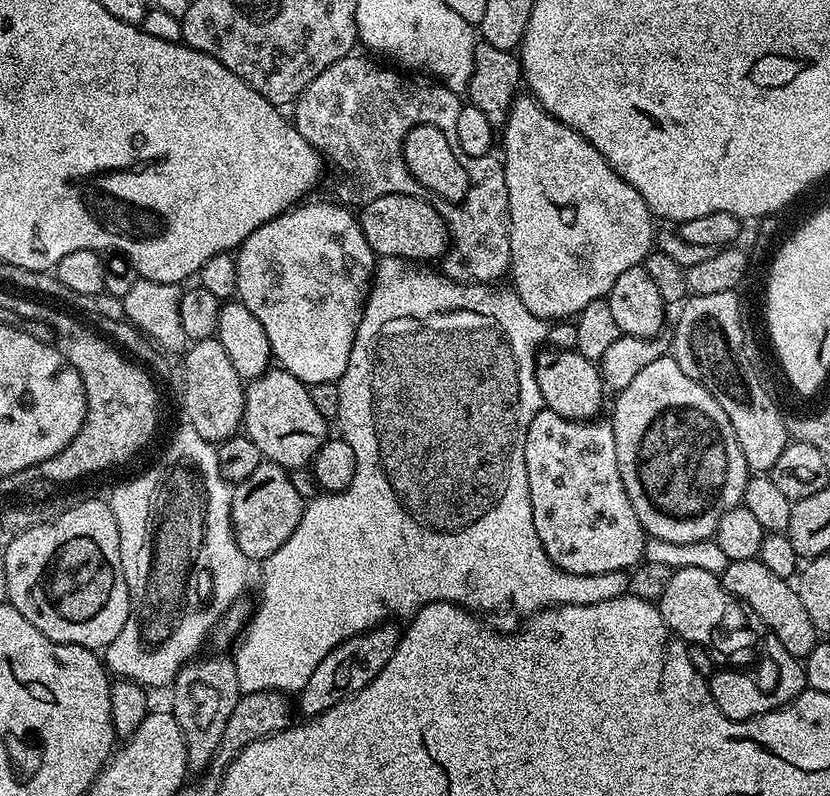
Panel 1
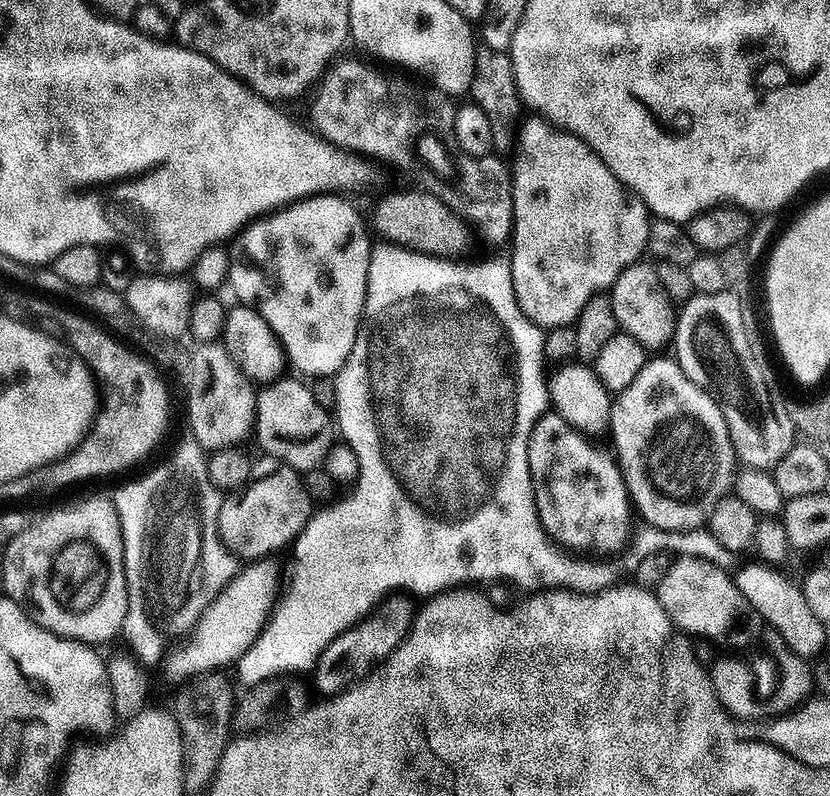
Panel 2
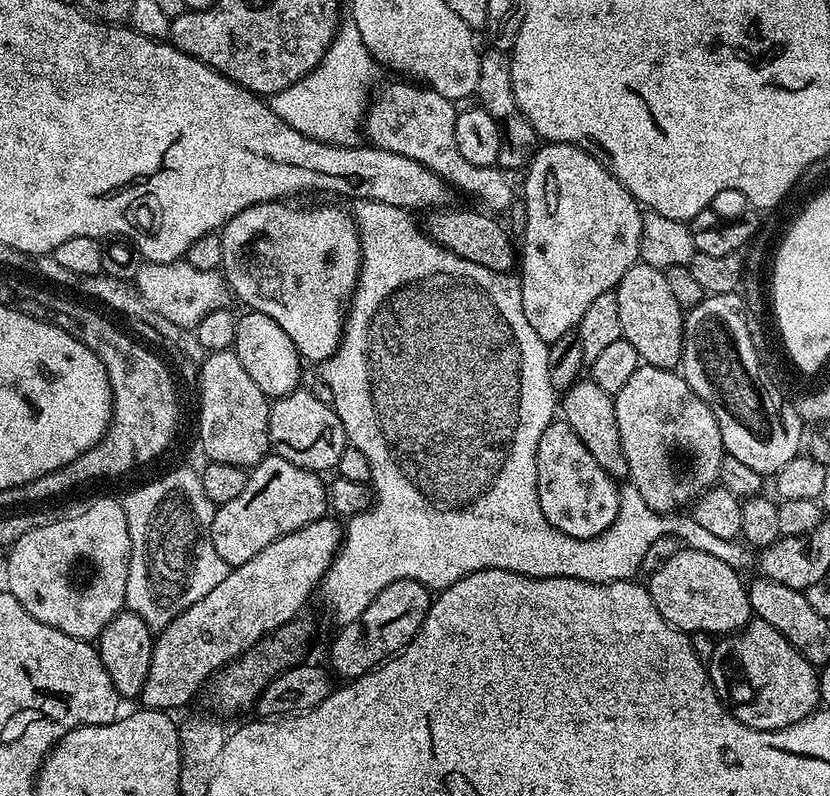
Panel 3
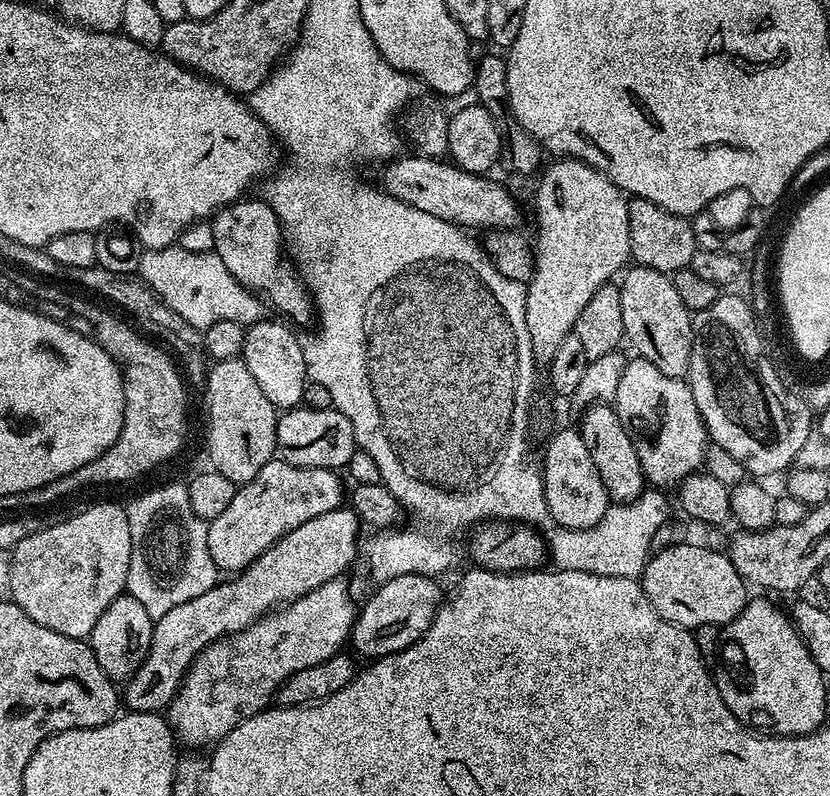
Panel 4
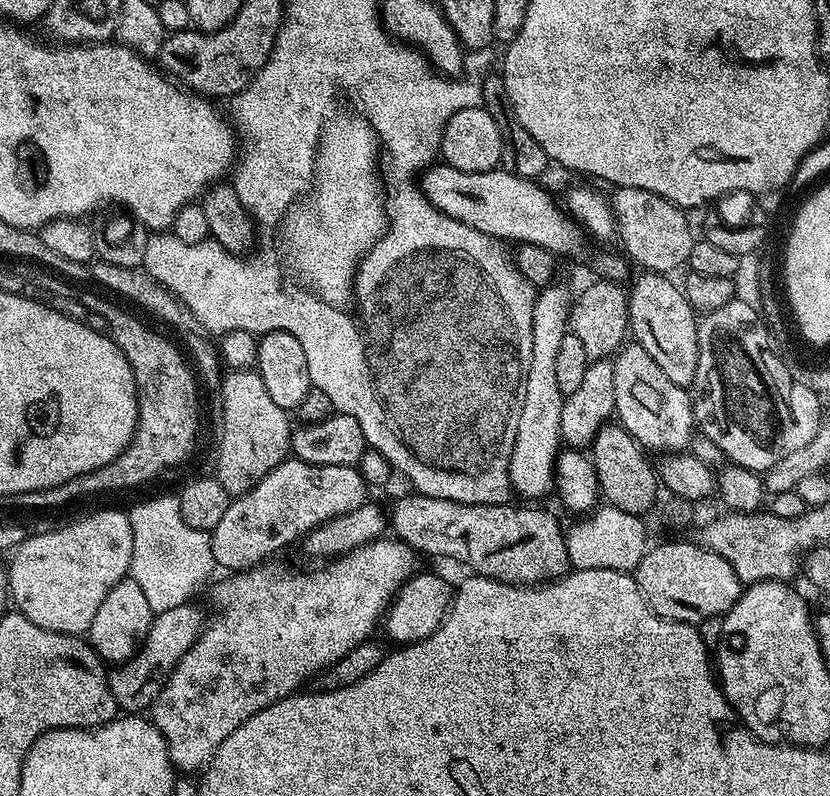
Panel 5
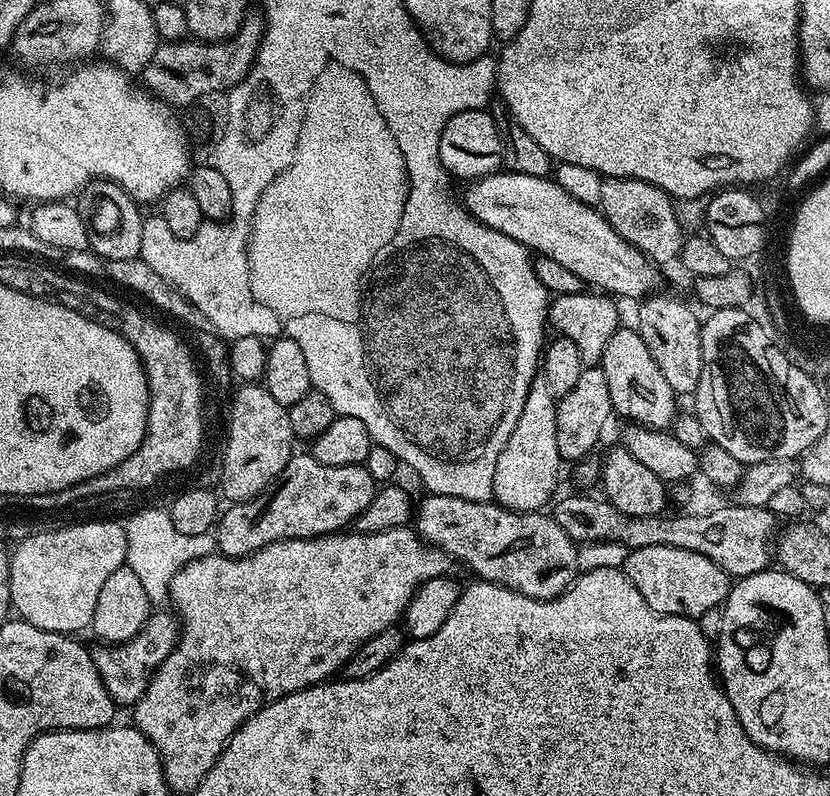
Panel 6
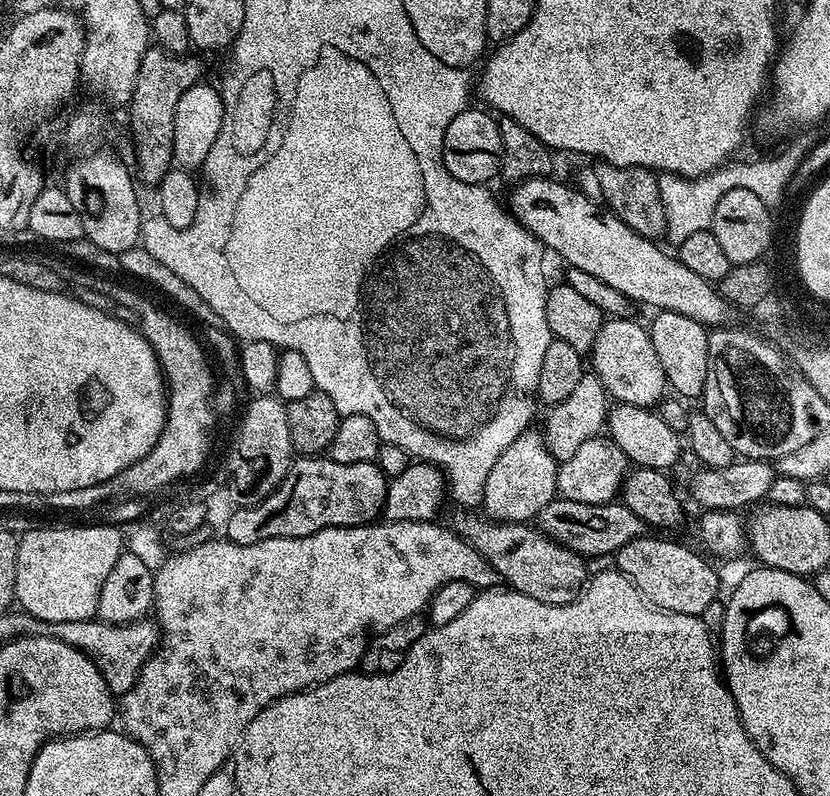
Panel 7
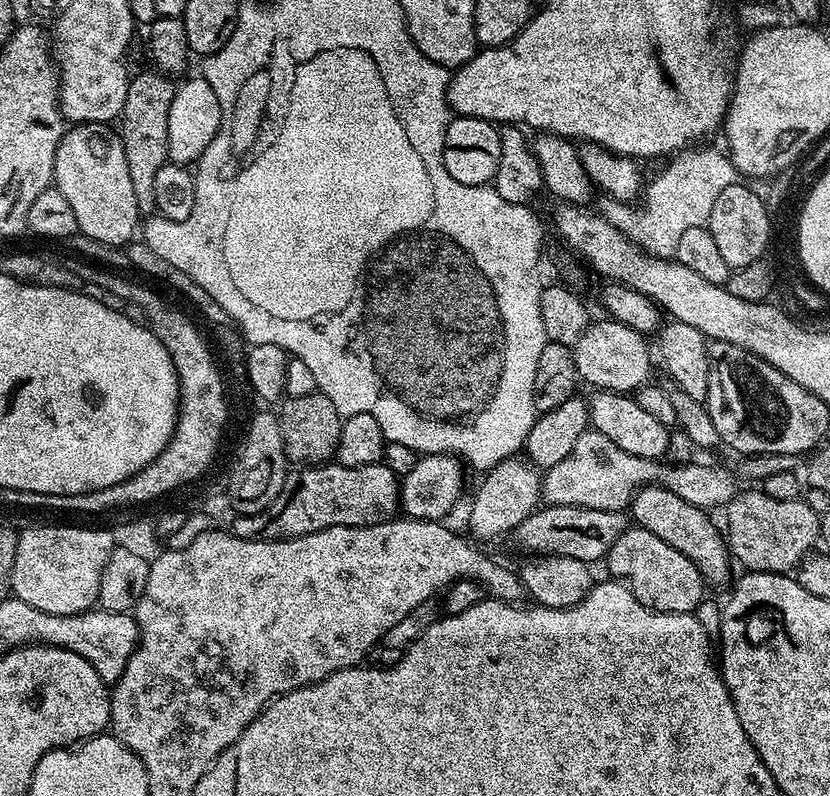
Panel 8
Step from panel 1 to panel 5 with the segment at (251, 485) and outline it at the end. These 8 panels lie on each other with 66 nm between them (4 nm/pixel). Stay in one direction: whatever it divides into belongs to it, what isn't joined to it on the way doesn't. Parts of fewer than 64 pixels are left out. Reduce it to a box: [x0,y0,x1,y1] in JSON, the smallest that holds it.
[211,458,369,573]

